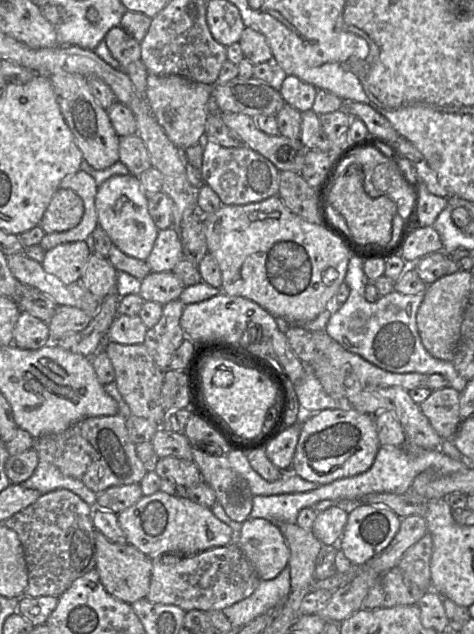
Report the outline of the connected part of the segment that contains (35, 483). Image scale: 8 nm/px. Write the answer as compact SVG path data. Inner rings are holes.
M39 460L32 476L20 485L39 491L41 496L58 489L68 489L92 508L96 506L96 493L94 491L81 481L65 476L55 465L45 460Z

